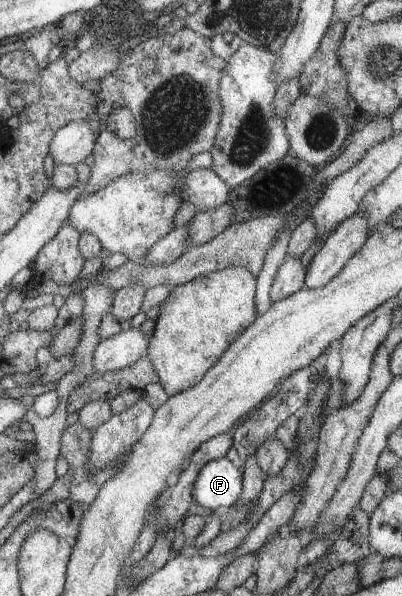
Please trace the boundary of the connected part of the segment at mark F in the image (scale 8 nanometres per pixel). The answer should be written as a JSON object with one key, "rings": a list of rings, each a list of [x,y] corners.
{"rings":[[[229,459],[212,460],[203,467],[193,497],[199,505],[213,511],[231,508],[243,493],[245,473]]]}

